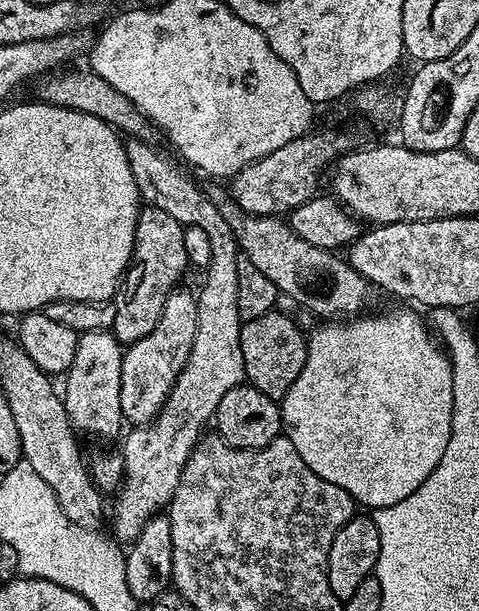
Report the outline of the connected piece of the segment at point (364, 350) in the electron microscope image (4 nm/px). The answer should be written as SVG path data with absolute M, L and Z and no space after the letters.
M404 308L397 314L384 314L381 318L368 318L361 316L347 322L344 320L332 320L327 324L320 324L313 334L307 335L308 352L306 364L298 380L290 386L290 392L279 403L282 430L298 448L298 456L310 464L322 480L330 480L330 484L338 484L338 488L346 488L350 496L356 499L361 507L368 506L372 510L380 510L390 504L398 504L398 500L406 500L434 468L438 468L438 460L442 460L442 452L446 452L446 444L450 444L450 432L452 431L452 413L454 412L454 376L452 375L452 362L447 353L442 349L441 343L434 337L433 331L426 325L425 319L415 314L412 308Z

